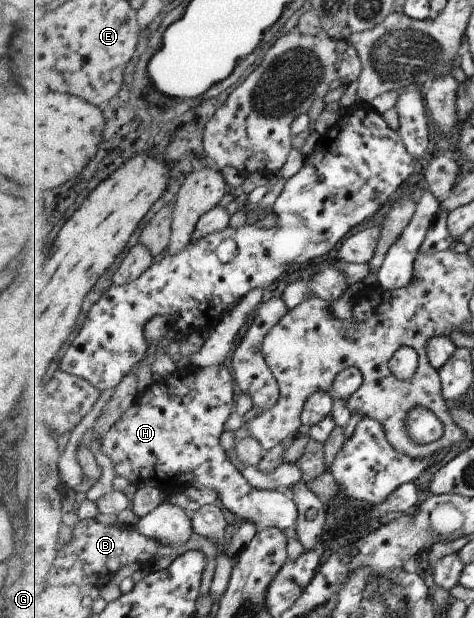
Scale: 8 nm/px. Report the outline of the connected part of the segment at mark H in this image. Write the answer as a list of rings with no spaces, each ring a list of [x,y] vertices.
[[[229,363],[222,366],[195,368],[188,365],[178,372],[154,381],[138,393],[137,400],[126,410],[102,441],[102,452],[111,460],[117,476],[136,486],[150,484],[165,491],[189,487],[216,490],[226,513],[254,522],[258,530],[270,527],[295,529],[299,507],[283,490],[254,488],[235,461],[232,452],[220,447],[224,424],[235,406],[235,376]]]

